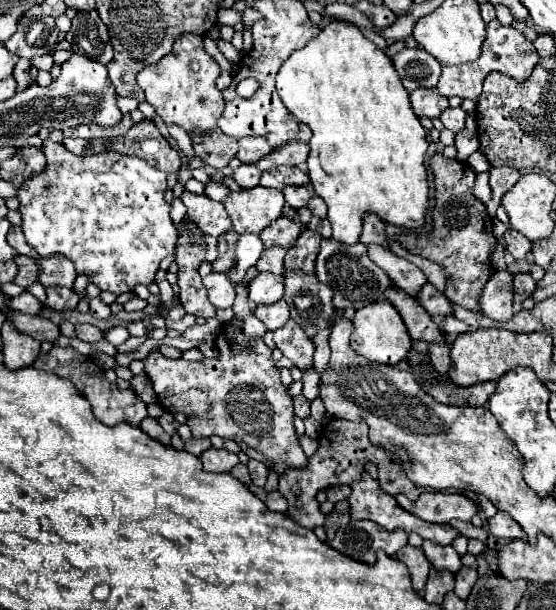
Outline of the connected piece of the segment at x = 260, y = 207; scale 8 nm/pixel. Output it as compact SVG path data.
M254 187L250 191L232 191L224 199L224 207L232 219L232 231L258 233L270 221L282 215L284 195L276 189Z

